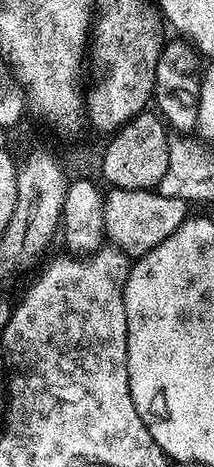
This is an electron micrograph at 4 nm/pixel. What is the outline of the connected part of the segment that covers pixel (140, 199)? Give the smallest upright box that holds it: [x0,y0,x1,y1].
[104,187,189,257]

